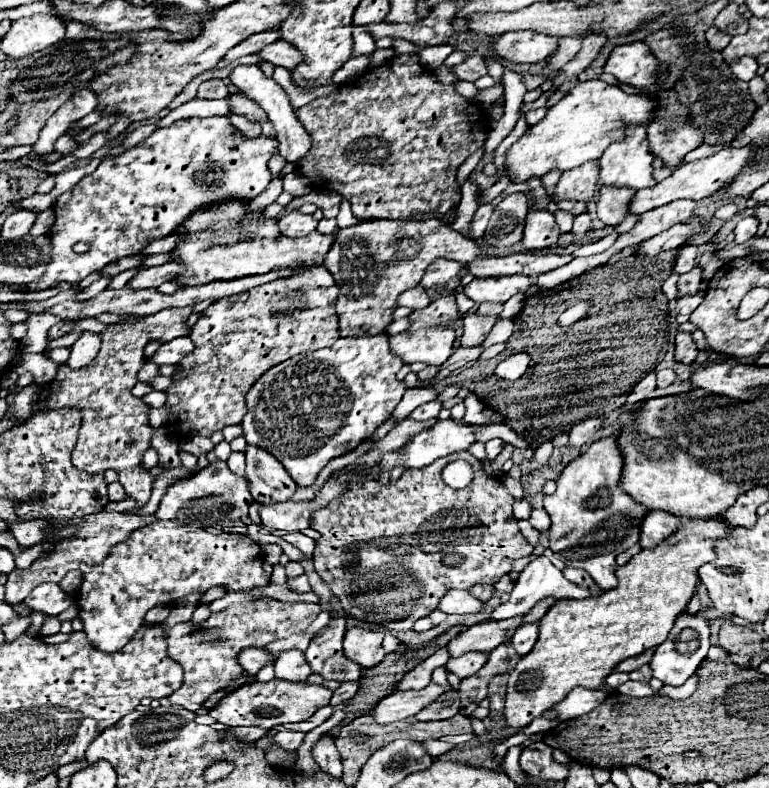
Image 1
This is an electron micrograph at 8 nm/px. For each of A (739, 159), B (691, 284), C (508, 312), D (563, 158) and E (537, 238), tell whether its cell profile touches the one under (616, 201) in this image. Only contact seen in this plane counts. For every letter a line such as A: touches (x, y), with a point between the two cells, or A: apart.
A: touches (629, 201)
B: apart
C: apart
D: apart
E: apart

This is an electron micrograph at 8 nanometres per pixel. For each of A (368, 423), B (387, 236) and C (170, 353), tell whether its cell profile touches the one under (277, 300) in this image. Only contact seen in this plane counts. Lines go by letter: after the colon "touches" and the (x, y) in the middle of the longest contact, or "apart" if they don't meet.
A: touches (276, 365)
B: touches (336, 299)
C: touches (188, 353)

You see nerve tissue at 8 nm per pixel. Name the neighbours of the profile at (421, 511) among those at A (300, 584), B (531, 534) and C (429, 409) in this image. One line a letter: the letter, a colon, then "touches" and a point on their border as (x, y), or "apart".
A: apart
B: touches (523, 535)
C: apart

